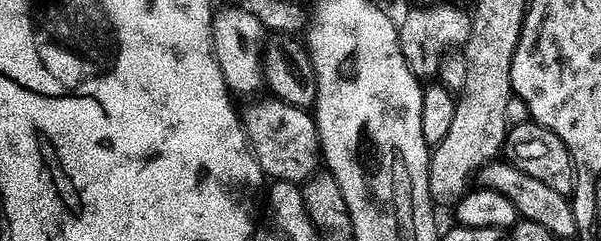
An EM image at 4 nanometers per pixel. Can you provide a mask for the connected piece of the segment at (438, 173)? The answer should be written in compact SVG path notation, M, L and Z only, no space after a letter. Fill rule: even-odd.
M473 34L469 43L471 50L471 67L467 70L467 87L458 99L456 119L449 131L449 136L434 147L431 156L431 194L436 207L448 206L454 208L464 196L472 189L471 181L482 175L486 166L491 165L504 153L509 133L509 123L506 113L509 102L513 97L511 88L511 73L513 72L513 60L519 47L519 41L523 34Z

